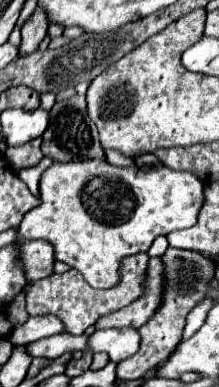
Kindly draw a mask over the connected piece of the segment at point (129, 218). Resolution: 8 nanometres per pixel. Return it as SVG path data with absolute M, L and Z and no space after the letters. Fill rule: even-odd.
M73 161L53 163L39 181L41 205L27 211L19 235L23 239L45 239L55 249L55 259L81 271L85 281L95 289L113 287L119 281L119 261L125 255L149 251L151 243L159 235L167 235L175 229L191 227L197 221L197 213L203 205L203 183L193 173L173 171L161 167L157 171L143 171L139 167L113 167L107 161Z

